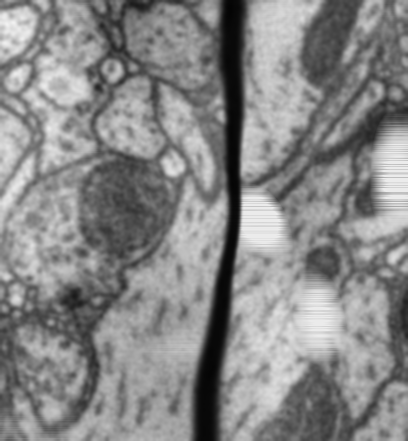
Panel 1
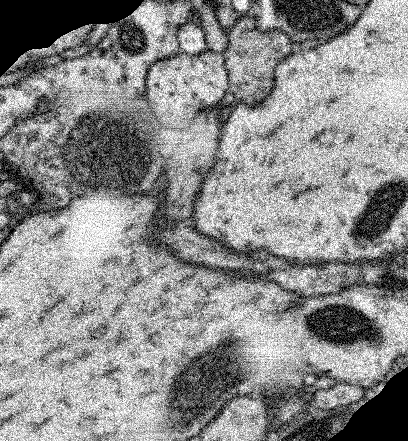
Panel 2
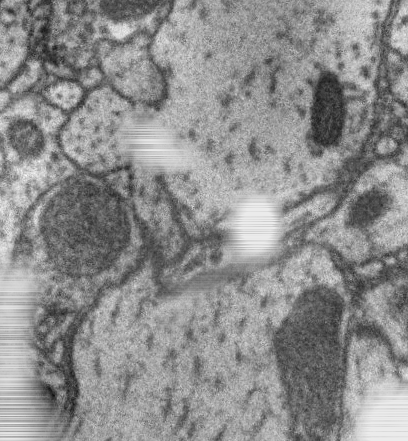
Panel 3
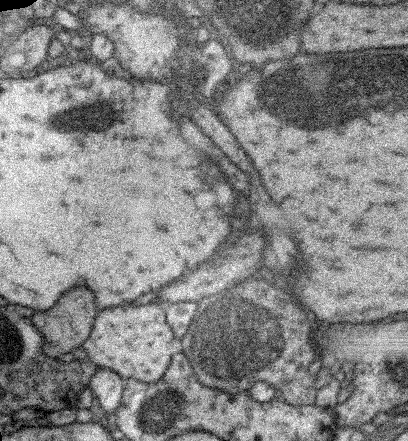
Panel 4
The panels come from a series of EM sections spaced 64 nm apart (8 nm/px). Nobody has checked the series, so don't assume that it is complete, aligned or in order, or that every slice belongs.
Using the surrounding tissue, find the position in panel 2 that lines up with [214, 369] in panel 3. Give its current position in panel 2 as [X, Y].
[111, 337]

